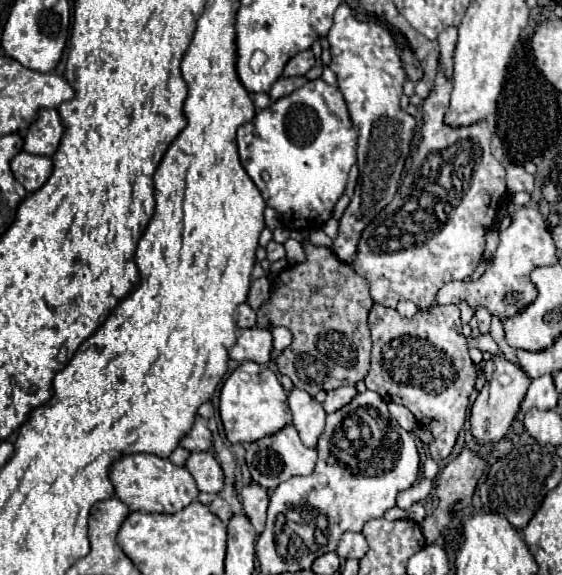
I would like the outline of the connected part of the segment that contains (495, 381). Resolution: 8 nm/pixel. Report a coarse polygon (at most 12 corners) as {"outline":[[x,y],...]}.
{"outline":[[503,356],[485,364],[469,410],[481,446],[507,434],[531,378]]}

